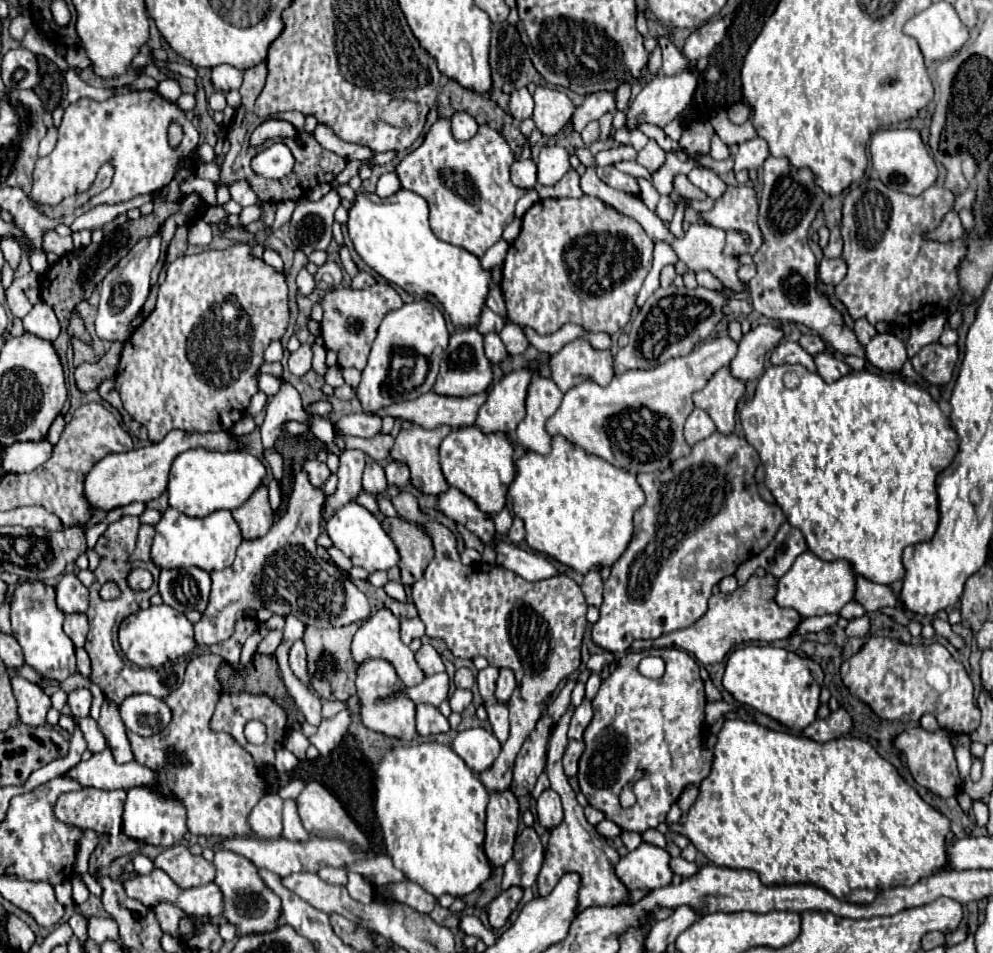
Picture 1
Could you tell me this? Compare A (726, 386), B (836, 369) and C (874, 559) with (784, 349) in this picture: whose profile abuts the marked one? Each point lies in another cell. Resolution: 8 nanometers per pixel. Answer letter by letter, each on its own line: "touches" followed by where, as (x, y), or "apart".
A: apart
B: touches (814, 363)
C: touches (794, 364)

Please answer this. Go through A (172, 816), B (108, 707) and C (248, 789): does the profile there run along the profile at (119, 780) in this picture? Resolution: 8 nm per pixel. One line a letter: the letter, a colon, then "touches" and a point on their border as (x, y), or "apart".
A: touches (141, 785)
B: touches (114, 757)
C: touches (150, 770)

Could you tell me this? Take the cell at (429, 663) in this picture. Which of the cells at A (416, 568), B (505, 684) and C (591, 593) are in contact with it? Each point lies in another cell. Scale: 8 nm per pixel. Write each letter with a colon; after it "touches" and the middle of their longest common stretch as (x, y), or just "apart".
A: apart
B: apart
C: apart

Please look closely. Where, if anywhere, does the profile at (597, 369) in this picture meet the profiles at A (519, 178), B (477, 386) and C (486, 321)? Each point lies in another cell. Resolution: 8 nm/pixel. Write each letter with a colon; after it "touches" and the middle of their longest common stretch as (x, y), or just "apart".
A: apart
B: apart
C: apart

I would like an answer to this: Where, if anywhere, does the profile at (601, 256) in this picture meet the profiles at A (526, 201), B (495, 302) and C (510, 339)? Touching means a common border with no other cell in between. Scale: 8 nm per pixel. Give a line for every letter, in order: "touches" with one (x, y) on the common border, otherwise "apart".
A: touches (530, 207)
B: touches (505, 303)
C: touches (515, 323)

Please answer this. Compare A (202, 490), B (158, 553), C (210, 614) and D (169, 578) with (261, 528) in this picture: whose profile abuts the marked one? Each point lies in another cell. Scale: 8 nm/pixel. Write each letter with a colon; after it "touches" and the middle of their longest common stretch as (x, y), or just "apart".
A: touches (247, 498)
B: touches (237, 525)
C: touches (264, 535)
D: apart

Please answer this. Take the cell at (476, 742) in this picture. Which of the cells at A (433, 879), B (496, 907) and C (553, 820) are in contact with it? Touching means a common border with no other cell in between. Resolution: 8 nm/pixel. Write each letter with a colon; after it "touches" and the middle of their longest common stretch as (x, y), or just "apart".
A: touches (463, 760)
B: apart
C: apart

